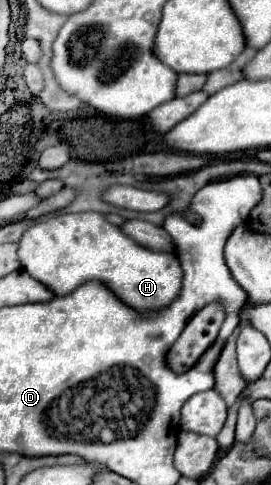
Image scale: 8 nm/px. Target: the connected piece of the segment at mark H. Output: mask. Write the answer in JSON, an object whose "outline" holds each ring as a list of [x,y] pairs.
{"outline":[[[97,212],[59,214],[41,222],[35,222],[23,232],[17,250],[21,266],[45,286],[51,286],[53,294],[63,296],[89,280],[105,282],[117,298],[139,312],[159,310],[169,306],[181,290],[179,260],[171,252],[151,252],[135,244],[129,236]]]}

